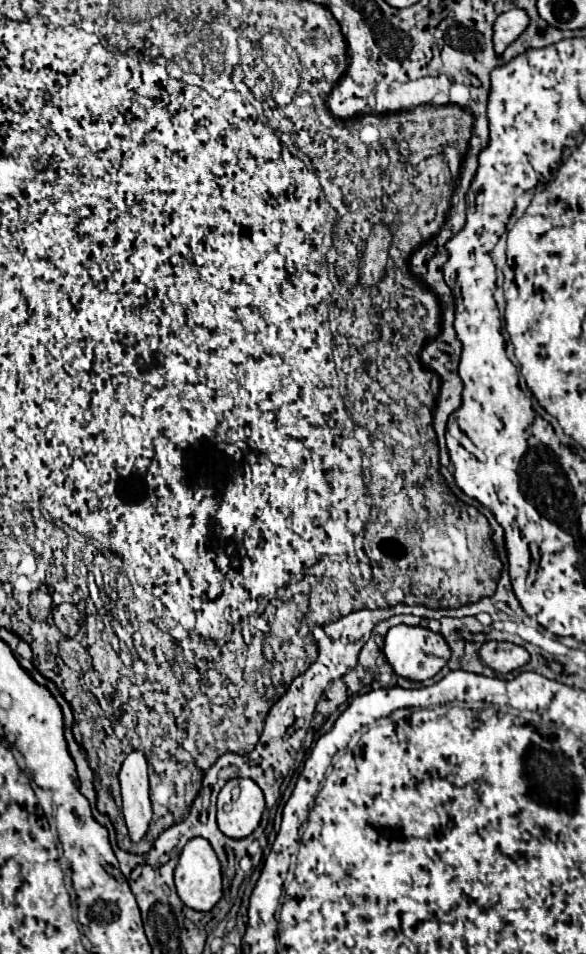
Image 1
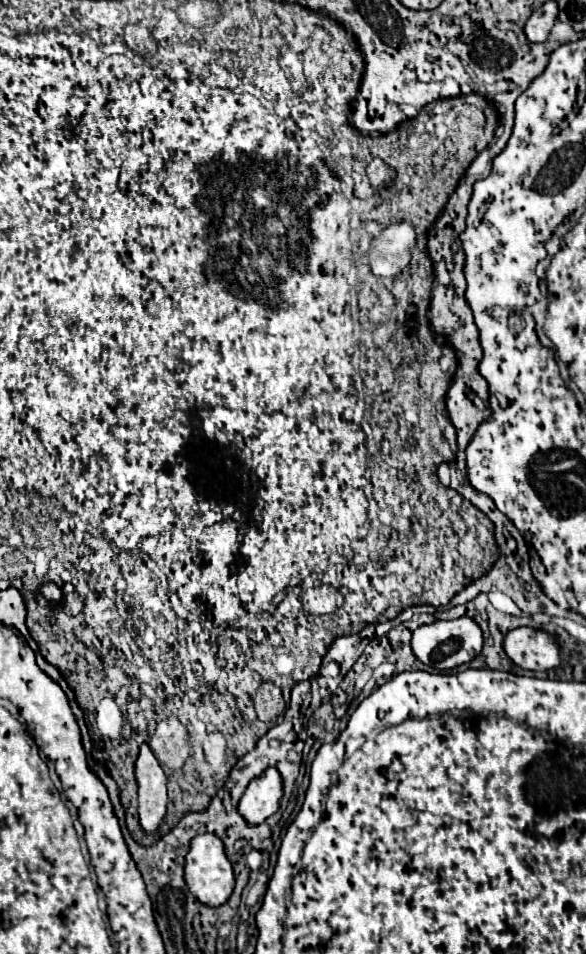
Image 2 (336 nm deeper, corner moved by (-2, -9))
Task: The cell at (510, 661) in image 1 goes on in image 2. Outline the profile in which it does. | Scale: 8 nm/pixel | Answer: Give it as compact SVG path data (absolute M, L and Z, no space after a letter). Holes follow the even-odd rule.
M515 628L505 636L503 650L523 670L551 670L561 664L557 642L535 628Z

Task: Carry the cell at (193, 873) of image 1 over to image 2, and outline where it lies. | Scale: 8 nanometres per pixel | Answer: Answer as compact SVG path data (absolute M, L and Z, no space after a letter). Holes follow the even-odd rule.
M199 834L193 838L191 848L185 856L185 882L193 898L197 898L201 904L211 908L225 904L227 898L231 896L235 886L233 868L231 868L231 862L227 860L223 842L215 834Z

